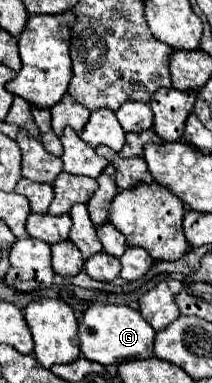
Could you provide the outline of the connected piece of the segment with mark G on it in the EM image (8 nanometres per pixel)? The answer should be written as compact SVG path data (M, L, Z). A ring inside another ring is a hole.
M93 304L79 324L81 354L99 364L121 364L131 358L151 358L153 356L153 338L155 330L151 324L129 306L117 304Z

